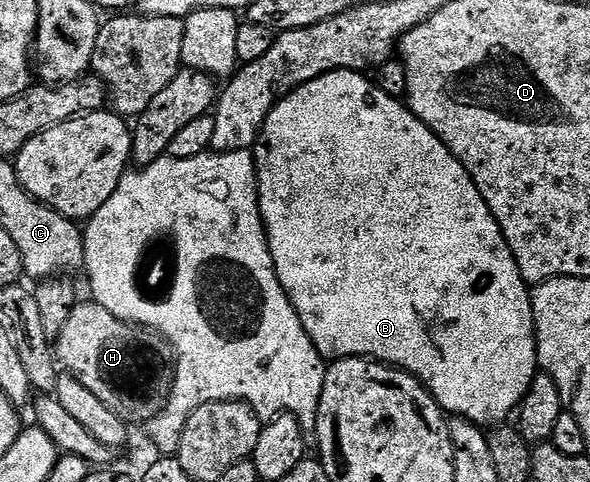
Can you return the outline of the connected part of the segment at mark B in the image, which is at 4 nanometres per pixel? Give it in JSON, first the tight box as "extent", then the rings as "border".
{"extent":[252,72,539,426],"border":[[[328,72],[311,82],[307,82],[303,86],[293,89],[289,95],[278,100],[276,106],[271,110],[271,114],[266,118],[265,125],[261,127],[261,135],[257,137],[252,153],[253,162],[257,166],[257,193],[259,194],[259,206],[261,207],[261,220],[265,224],[265,233],[269,239],[269,249],[271,250],[271,258],[275,262],[277,277],[287,294],[287,298],[291,302],[291,306],[295,306],[295,314],[299,314],[299,322],[303,322],[303,330],[307,330],[311,342],[317,347],[322,358],[344,358],[347,356],[372,358],[382,364],[401,368],[404,372],[409,372],[413,375],[433,395],[433,399],[441,407],[442,412],[450,417],[470,420],[472,424],[482,426],[497,426],[502,422],[508,421],[505,419],[509,415],[510,419],[520,409],[521,400],[529,392],[531,382],[539,371],[531,288],[530,285],[526,284],[523,274],[519,274],[519,266],[515,262],[515,254],[511,250],[511,246],[507,242],[499,222],[495,222],[495,218],[491,214],[483,194],[479,194],[471,174],[467,174],[467,170],[461,165],[459,158],[455,158],[455,154],[451,154],[448,146],[417,115],[409,111],[402,101],[397,100],[393,96],[383,94],[383,90],[379,90],[376,83],[368,75],[360,72]]]}

